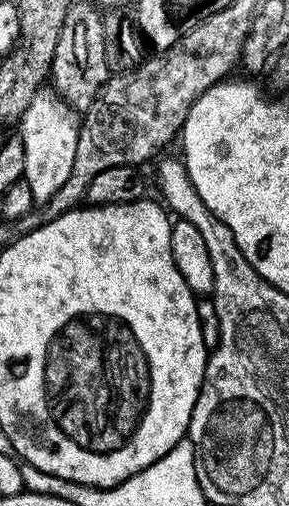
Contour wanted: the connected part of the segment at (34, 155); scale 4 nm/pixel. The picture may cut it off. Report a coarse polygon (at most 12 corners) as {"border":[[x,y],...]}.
{"border":[[57,95],[20,122],[24,179],[38,203],[72,175],[80,117]]}

